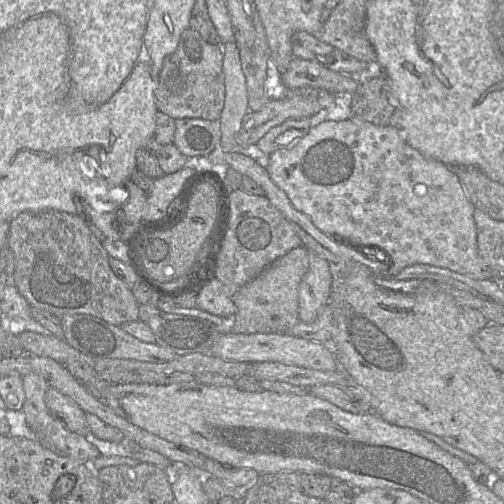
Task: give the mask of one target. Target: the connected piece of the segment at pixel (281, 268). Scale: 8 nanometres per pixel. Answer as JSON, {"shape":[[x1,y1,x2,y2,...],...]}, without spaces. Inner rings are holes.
{"shape":[[302,245,277,258,233,296,236,306,232,332,239,334,287,333,299,320,299,286,309,268,309,251]]}

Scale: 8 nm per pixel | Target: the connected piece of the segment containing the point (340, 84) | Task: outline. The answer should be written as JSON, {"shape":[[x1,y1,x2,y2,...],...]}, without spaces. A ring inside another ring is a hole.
{"shape":[[294,57,287,70,281,74,282,83,288,88,313,87,330,93,355,94,359,83,352,77,332,71,316,60]]}

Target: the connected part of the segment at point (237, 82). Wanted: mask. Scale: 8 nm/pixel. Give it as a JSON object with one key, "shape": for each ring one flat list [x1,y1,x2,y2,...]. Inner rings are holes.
{"shape":[[236,42,222,43,222,47,225,102,219,119,221,147,225,152,241,152,242,147,236,143,236,134,241,128,243,117,249,111,246,77]]}

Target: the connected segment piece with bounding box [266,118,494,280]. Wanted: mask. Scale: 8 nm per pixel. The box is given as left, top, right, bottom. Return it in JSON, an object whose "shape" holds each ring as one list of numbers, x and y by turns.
{"shape":[[351,118,340,121,323,121,310,128,308,133,292,141,289,146,279,148,270,154,269,164,266,167,273,182,289,197,292,205,306,214,313,224,330,237,339,238,348,246,378,250,386,260,391,261,401,269,405,266,423,263,447,268,451,271,464,274,476,280,493,279,494,275,482,262,477,247,477,229,474,220,474,206,464,191,460,180,451,167,442,162,425,158,418,150,411,147,403,138,399,129,393,126,378,126,373,123]]}

